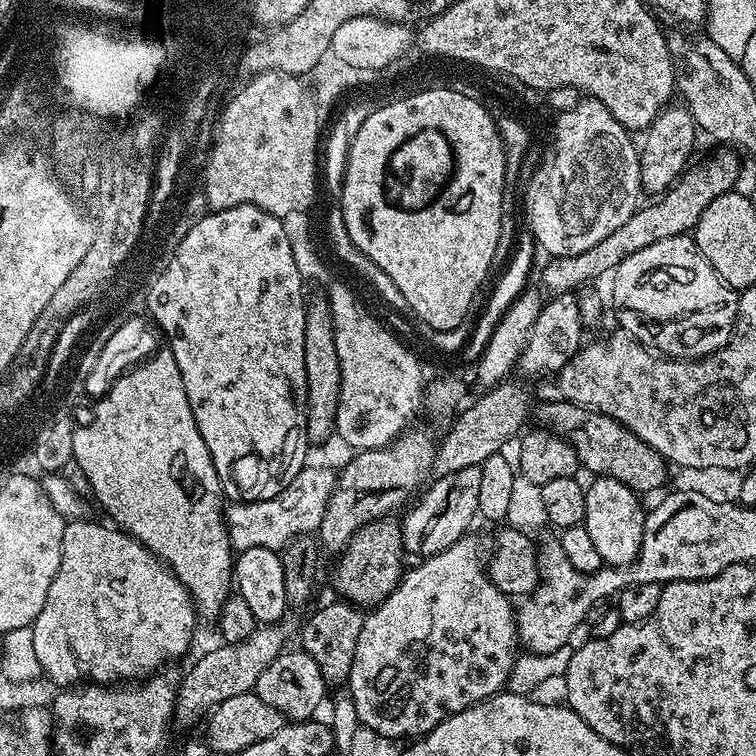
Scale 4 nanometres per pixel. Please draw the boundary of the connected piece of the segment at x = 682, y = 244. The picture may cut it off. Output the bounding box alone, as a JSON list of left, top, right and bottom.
[611,234,738,345]

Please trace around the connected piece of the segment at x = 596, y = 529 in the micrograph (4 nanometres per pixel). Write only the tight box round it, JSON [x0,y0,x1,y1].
[583,476,646,566]

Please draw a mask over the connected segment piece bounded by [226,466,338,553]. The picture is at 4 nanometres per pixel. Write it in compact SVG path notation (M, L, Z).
M305 466L274 498L258 502L236 502L226 512L228 537L237 553L255 548L282 550L294 538L315 533L320 527L330 498L336 489L338 476L328 468Z

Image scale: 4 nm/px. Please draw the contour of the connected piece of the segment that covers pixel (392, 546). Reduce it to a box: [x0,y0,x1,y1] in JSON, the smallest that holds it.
[332,518,405,610]

